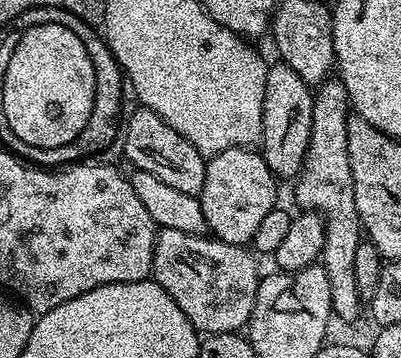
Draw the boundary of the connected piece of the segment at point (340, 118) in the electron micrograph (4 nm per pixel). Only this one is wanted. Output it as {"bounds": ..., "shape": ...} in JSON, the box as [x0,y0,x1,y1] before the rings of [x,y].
{"bounds":[294,76,362,322],"shape":[[[329,76],[315,87],[312,95],[309,144],[304,163],[294,178],[299,209],[320,215],[324,220],[326,240],[322,244],[319,265],[330,280],[332,313],[344,322],[360,318],[362,299],[354,276],[354,255],[362,241],[358,208],[354,208],[354,175],[350,172],[350,152],[346,152],[346,124],[350,117],[348,93],[339,77]]]}

